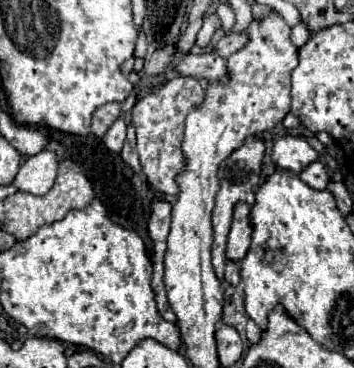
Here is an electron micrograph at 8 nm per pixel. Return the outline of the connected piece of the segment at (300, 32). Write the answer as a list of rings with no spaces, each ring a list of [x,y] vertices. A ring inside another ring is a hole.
[[[296,24],[296,26],[292,28],[292,32],[290,32],[290,40],[292,40],[292,44],[298,46],[298,48],[300,48],[302,44],[306,44],[308,38],[310,38],[310,32],[308,32],[306,26],[302,26],[302,24]]]

